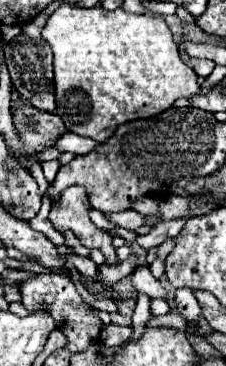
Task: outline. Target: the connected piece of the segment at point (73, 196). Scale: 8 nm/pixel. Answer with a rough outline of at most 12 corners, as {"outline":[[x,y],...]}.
{"outline":[[65,189],[49,219],[71,229],[81,245],[97,247],[109,265],[117,263],[111,237],[89,219],[81,191]]}

